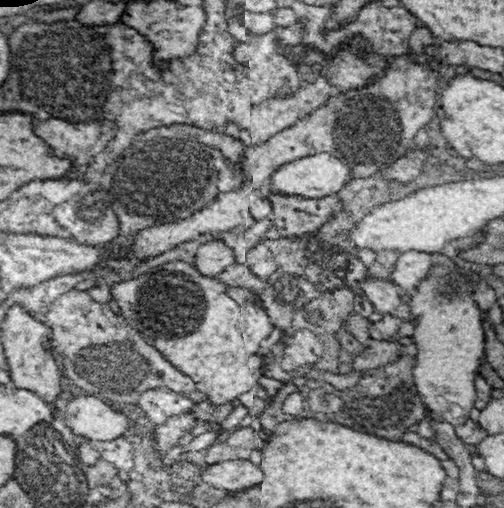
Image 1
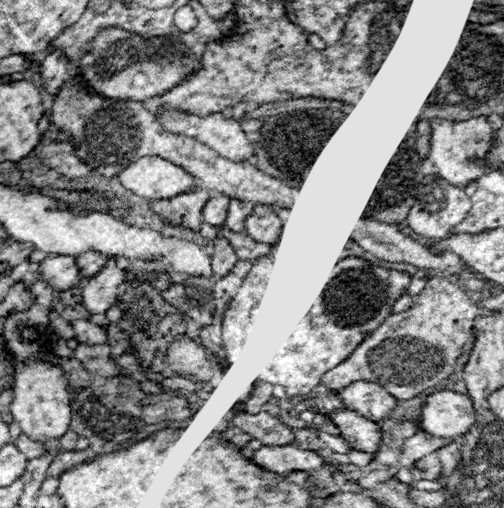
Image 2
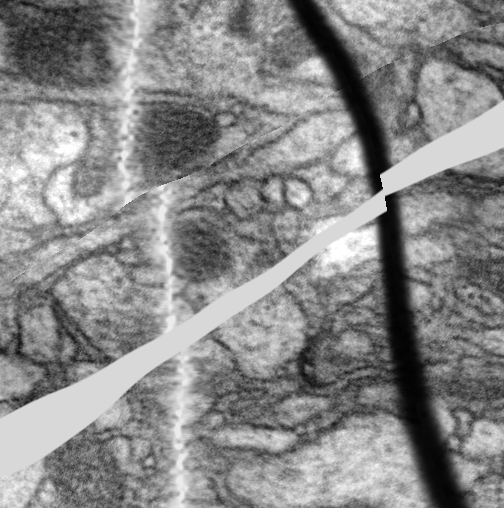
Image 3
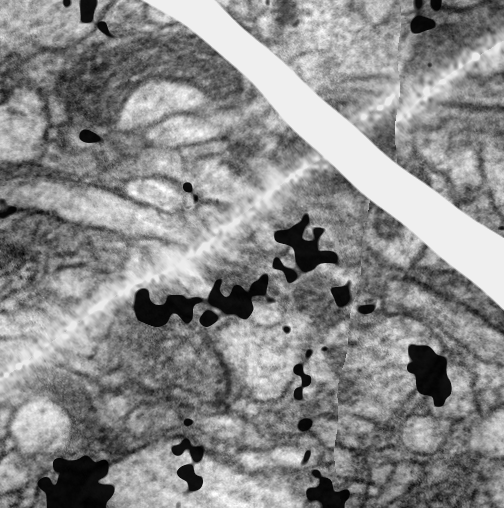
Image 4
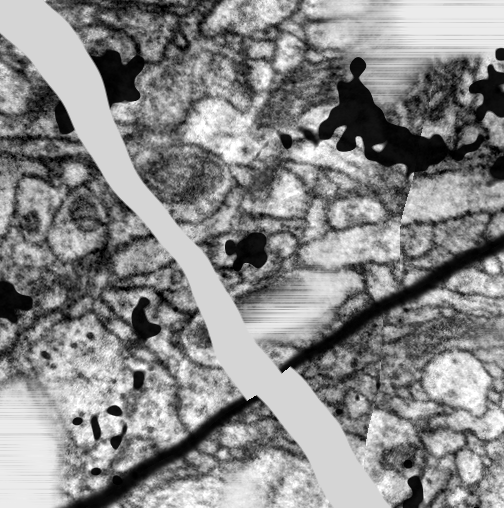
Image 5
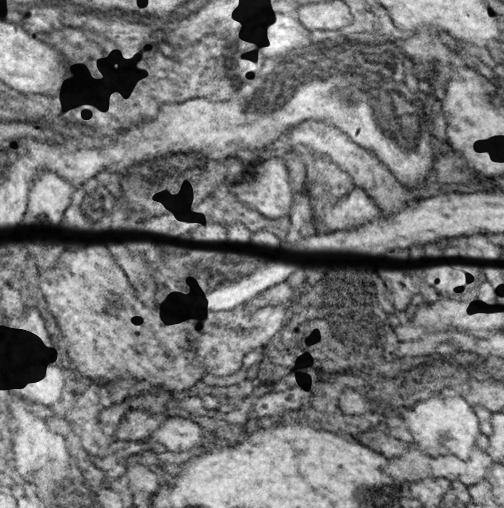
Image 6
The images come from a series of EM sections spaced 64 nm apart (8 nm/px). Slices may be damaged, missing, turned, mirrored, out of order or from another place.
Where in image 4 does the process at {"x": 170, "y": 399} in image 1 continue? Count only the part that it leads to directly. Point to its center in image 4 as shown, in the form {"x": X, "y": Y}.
{"x": 356, "y": 433}

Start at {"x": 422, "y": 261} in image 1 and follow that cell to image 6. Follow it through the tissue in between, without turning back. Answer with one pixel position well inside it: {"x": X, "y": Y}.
{"x": 451, "y": 273}

